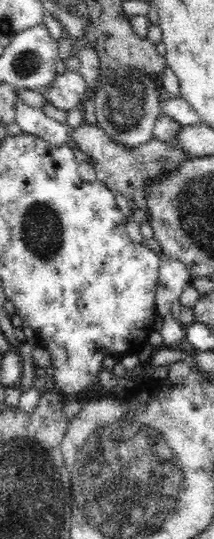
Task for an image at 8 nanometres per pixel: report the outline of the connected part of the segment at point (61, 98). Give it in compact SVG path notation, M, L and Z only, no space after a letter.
M66 70L57 77L56 82L47 86L47 91L42 94L46 101L52 103L61 111L69 111L79 106L86 97L89 86L85 78L78 71Z

